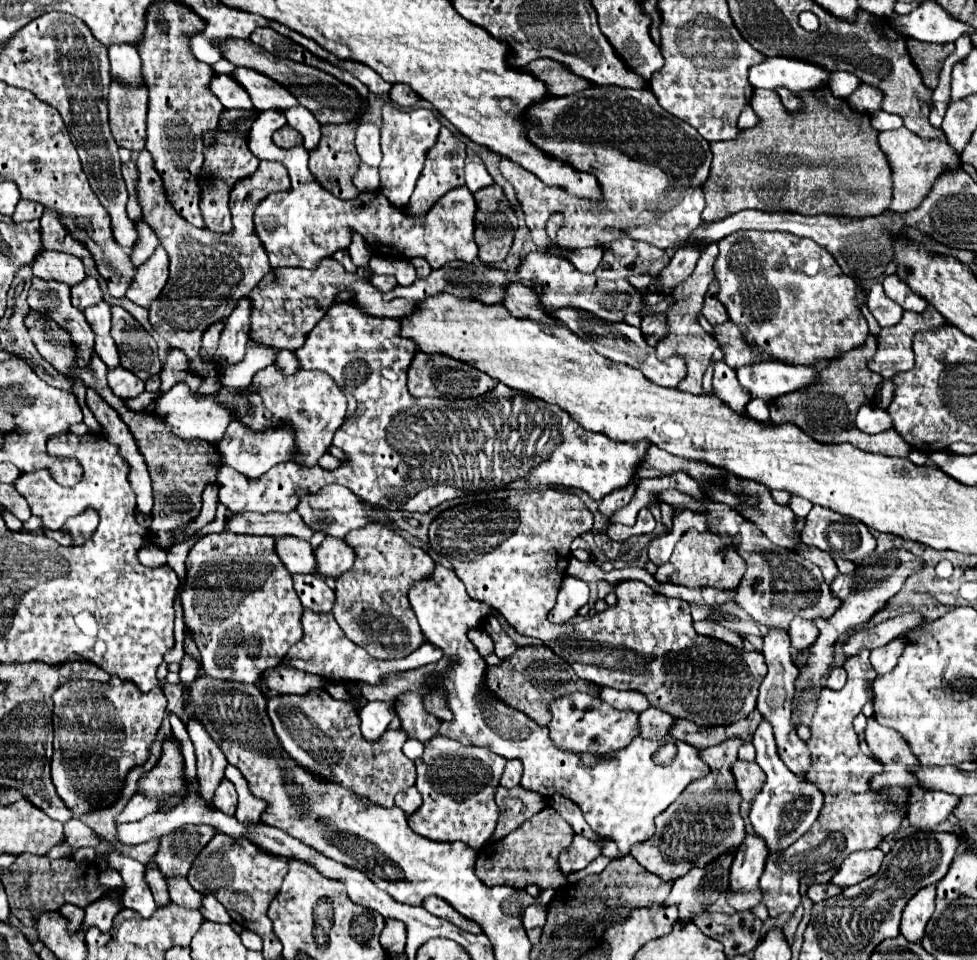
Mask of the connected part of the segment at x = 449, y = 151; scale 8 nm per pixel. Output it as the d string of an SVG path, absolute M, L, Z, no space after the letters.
M441 128L435 146L427 154L427 162L425 162L425 168L423 168L419 180L417 180L415 192L407 204L409 214L417 214L417 216L425 214L443 194L461 186L465 180L463 178L463 166L465 166L465 144L459 138L455 138L455 134L449 128Z

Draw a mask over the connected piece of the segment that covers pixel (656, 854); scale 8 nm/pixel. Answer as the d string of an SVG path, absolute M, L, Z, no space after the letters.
M729 738L725 744L701 750L701 758L713 772L691 782L677 802L673 802L665 812L657 816L653 842L645 840L631 848L631 854L645 870L657 872L657 876L663 880L677 880L685 876L693 866L705 866L717 856L739 848L745 838L745 822L739 814L739 794L735 790L731 766L737 760L738 749L742 744L741 738Z

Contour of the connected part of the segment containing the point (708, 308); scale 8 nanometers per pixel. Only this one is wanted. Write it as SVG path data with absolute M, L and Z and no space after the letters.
M717 282L709 284L709 290L705 294L705 306L703 306L703 316L711 324L721 324L721 320L729 320L729 314L725 312L725 306L717 300Z

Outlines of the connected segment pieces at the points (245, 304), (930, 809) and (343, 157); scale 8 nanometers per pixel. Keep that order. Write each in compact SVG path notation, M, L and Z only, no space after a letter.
M243 296L231 316L225 320L219 348L215 352L217 362L235 364L245 356L245 338L249 338L249 312L253 312L253 304L249 304L249 296Z
M925 792L921 800L913 802L907 810L907 820L919 830L935 830L957 806L959 798L947 792Z
M363 108L357 114L357 120L351 122L351 124L343 124L343 126L321 126L321 142L315 150L311 150L311 158L309 158L309 168L311 168L311 174L315 176L315 180L327 188L329 192L333 192L337 198L353 198L357 196L357 188L353 186L353 172L357 168L347 168L351 164L351 160L355 158L355 146L353 146L353 138L355 138L355 126L359 126L361 119L365 113Z

